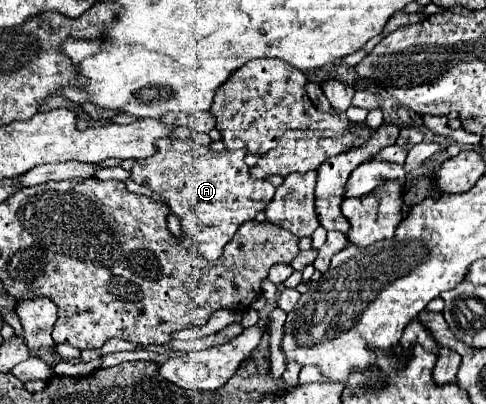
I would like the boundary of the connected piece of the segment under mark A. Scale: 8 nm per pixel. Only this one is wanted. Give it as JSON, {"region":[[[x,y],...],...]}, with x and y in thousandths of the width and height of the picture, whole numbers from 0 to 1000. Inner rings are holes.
{"region":[[[331,342],[319,351],[323,376],[311,391],[282,396],[270,416],[270,446],[302,460],[340,495],[372,550],[377,574],[397,589],[409,629],[422,644],[451,644],[463,604],[484,584],[488,564],[521,545],[529,525],[566,480],[566,460],[545,446],[521,446],[512,411],[504,406],[508,371],[459,371],[438,376],[426,361],[405,356],[397,342]]]}

